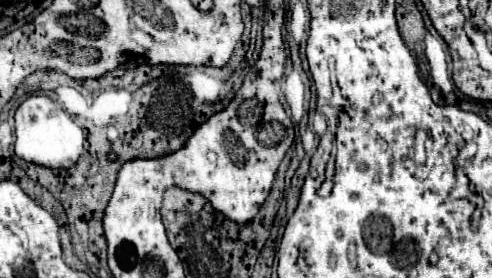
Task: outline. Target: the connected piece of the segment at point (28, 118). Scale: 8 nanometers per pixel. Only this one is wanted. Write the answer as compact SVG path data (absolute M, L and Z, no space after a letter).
M30 96L16 110L16 156L36 166L60 170L74 166L83 152L84 135L76 122L48 96Z

